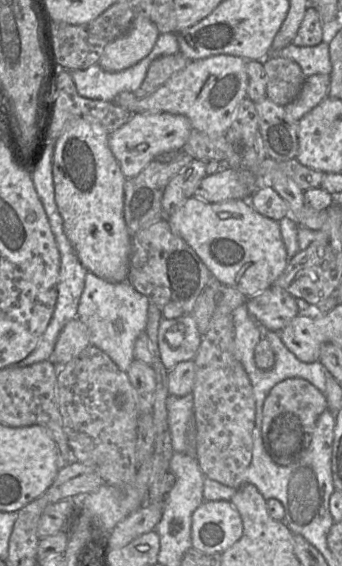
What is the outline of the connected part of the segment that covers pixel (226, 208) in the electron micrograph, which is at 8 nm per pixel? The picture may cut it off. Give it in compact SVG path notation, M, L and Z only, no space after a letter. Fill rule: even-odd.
M194 195L166 218L173 233L183 238L194 249L214 278L238 289L246 297L256 295L270 287L289 262L279 222L260 214L248 199L209 203Z

